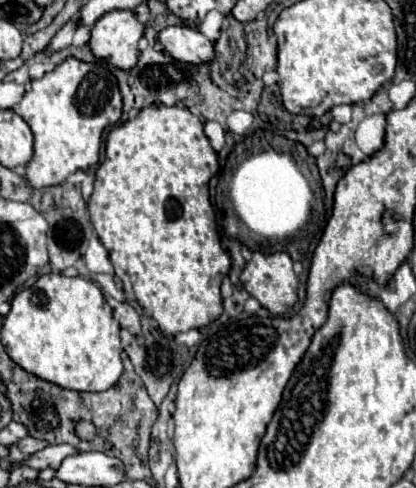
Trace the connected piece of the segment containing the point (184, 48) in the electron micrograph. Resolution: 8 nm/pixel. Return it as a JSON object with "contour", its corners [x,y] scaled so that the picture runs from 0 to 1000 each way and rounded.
{"contour":[[[404,53],[380,70],[380,82],[428,127],[495,131],[514,119],[514,90],[486,66],[457,53]]]}

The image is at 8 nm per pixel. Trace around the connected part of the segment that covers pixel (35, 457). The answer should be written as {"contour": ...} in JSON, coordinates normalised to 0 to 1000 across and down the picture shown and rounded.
{"contour":[[[130,910],[130,914],[111,914],[106,922],[77,930],[67,943],[58,943],[53,951],[67,951],[87,963],[106,963],[106,959],[130,959],[139,963],[149,943],[163,939],[163,934],[178,934],[188,930],[188,922],[168,910]]]}

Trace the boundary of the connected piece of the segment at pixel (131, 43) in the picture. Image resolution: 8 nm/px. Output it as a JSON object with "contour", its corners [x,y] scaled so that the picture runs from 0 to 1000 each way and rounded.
{"contour":[[[269,20],[226,49],[212,90],[231,119],[313,143],[332,127],[332,82],[341,78],[346,57],[351,53],[332,45],[317,20]]]}

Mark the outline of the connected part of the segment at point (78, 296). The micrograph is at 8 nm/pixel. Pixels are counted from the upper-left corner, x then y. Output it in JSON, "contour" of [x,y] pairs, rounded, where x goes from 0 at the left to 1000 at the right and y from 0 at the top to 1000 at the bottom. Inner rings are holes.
{"contour":[[[115,557],[82,586],[34,607],[29,631],[5,660],[5,705],[19,730],[101,779],[192,803],[250,803],[293,770],[288,664],[221,574]]]}

